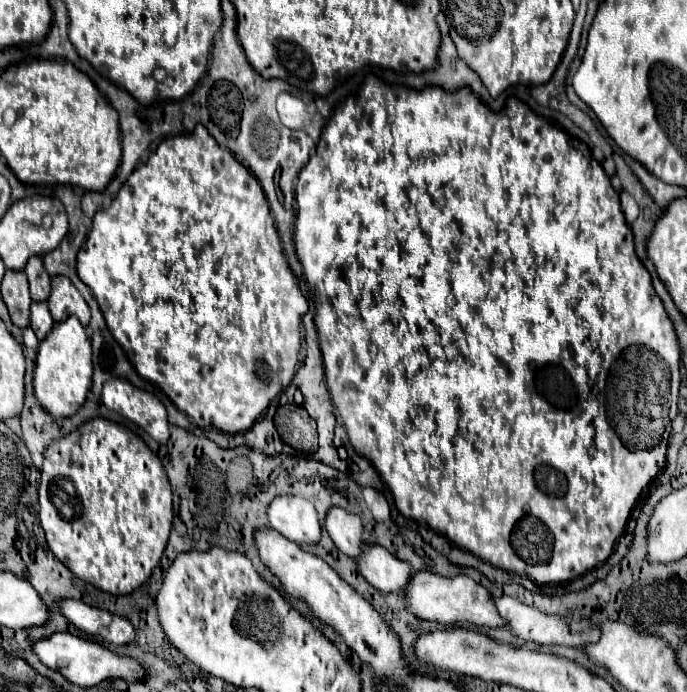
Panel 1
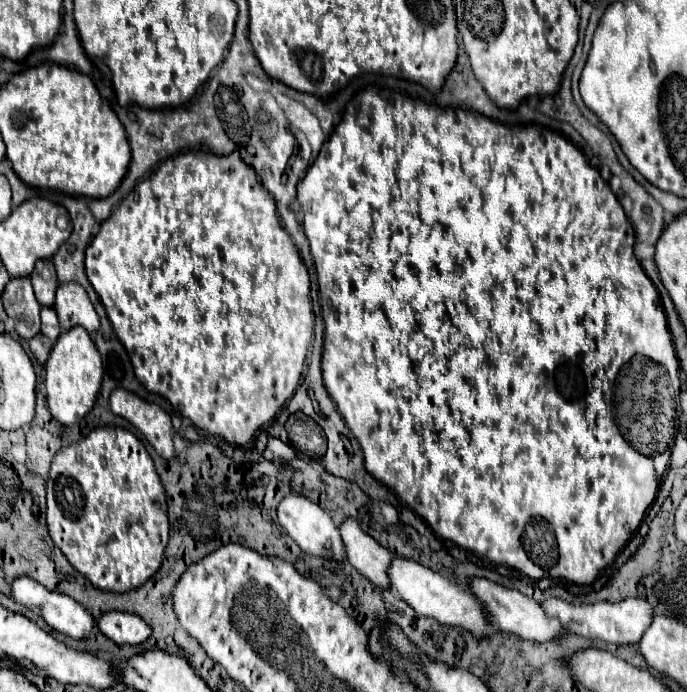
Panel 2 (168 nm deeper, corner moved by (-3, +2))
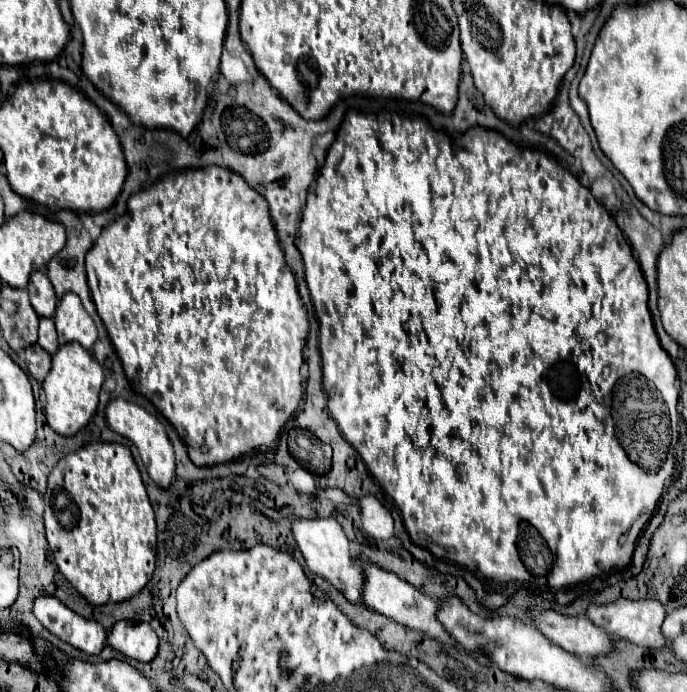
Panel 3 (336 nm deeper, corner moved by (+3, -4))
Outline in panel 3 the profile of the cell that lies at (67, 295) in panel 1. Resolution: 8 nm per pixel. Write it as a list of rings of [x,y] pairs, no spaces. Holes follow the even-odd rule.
[[[64,294],[64,296],[60,298],[52,320],[54,320],[54,324],[56,324],[60,344],[66,344],[66,342],[76,340],[76,342],[80,342],[86,350],[90,350],[90,348],[94,346],[96,336],[98,336],[98,334],[96,334],[96,326],[94,326],[94,322],[92,322],[92,318],[86,314],[86,310],[84,310],[84,306],[82,306],[82,302],[80,302],[80,298],[78,298],[76,294]]]

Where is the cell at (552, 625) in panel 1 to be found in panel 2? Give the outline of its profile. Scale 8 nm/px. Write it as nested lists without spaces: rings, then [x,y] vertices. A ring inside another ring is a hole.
[[[558,598],[544,600],[544,608],[556,616],[564,630],[570,634],[598,638],[612,644],[636,644],[644,636],[648,624],[652,622],[654,610],[644,598],[624,598],[620,602],[596,602],[596,604],[568,604]]]

